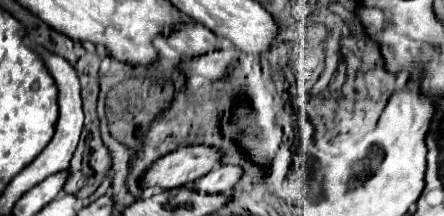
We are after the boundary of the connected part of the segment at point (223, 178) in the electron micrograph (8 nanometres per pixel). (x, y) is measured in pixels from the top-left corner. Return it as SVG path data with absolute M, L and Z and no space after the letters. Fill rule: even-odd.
M234 164L216 166L210 174L200 178L200 182L196 182L194 188L202 192L230 192L238 184L242 172L244 172L242 166L234 166Z

